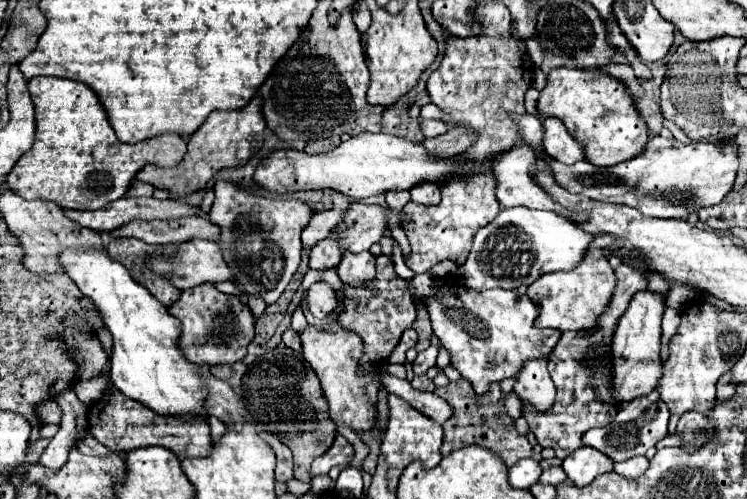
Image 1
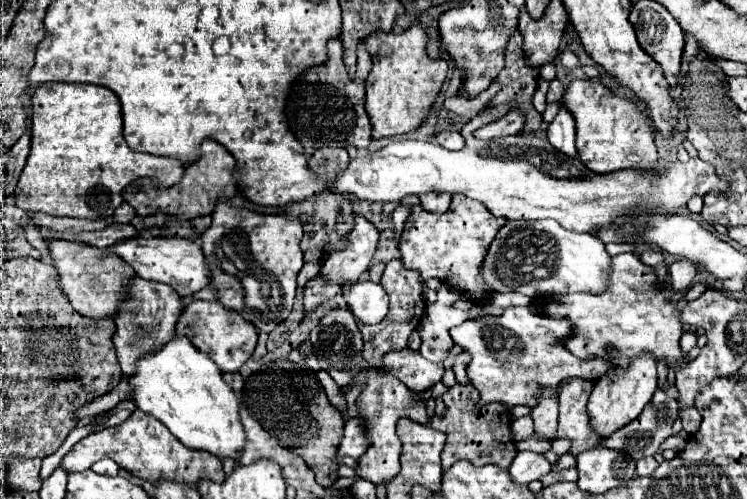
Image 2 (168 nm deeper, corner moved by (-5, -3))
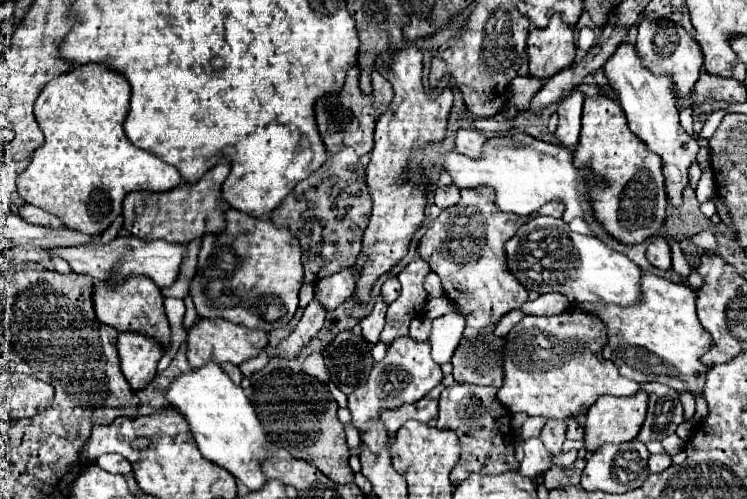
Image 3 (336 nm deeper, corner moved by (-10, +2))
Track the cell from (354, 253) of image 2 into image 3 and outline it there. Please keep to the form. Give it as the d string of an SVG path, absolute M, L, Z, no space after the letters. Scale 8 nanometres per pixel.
M354 267L342 269L340 273L318 281L316 289L314 289L314 297L316 297L316 301L322 301L322 307L326 311L332 311L354 293L356 279L358 279L358 275L356 275Z

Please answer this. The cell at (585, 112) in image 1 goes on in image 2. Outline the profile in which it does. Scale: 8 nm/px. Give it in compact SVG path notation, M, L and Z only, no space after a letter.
M571 80L569 86L565 88L563 102L561 106L569 110L575 118L576 127L576 148L581 162L599 174L613 172L613 170L623 170L623 168L655 168L657 166L657 148L653 140L653 130L649 124L649 118L639 110L639 106L621 94L615 94L611 88L601 84L599 80Z

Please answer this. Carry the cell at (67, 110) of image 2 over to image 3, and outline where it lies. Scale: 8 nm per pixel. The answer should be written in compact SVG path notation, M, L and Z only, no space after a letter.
M88 63L52 79L34 105L46 143L18 177L20 197L56 215L70 229L102 235L122 213L122 201L128 193L162 193L182 185L176 167L134 147L124 135L128 103L130 83L108 65Z

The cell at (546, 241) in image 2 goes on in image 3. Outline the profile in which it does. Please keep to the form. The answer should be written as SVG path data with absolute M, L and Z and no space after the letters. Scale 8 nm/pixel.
M534 217L524 223L506 243L506 253L512 275L528 291L562 293L570 303L634 305L638 301L640 267L626 255L608 249L600 239L572 233L562 219Z

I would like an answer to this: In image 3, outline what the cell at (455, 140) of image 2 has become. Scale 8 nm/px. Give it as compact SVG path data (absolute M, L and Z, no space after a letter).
M460 129L458 137L456 137L456 151L466 155L466 157L474 157L480 159L482 157L482 145L486 143L486 135L482 131L476 129Z

